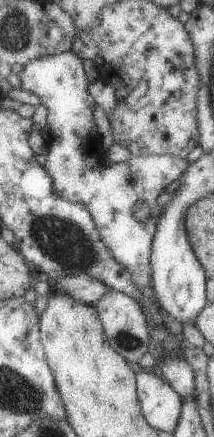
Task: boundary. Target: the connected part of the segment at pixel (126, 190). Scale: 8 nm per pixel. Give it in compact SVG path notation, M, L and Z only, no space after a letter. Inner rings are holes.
M68 50L51 56L40 56L39 58L27 61L20 73L17 75L20 79L20 86L17 89L23 89L28 93L37 95L42 104L47 109L45 123L49 127L49 138L46 142L48 153L46 153L43 168L51 177L52 187L58 197L64 198L73 204L84 206L91 215L92 221L98 230L99 236L103 239L104 245L108 248L110 255L125 267L131 275L131 280L143 295L139 304L146 319L149 329L149 352L154 359L159 358L160 354L165 354L170 350L173 354L182 356L181 349L176 345L172 335L166 333L160 319L158 307L153 303L152 291L149 285L151 267L149 257L151 252L151 239L156 227L156 222L161 214L162 207L156 205L156 197L160 195L163 189L178 179L184 173L188 165L186 159L175 158L168 154L159 156L130 156L130 159L117 164L111 164L107 167L100 165L100 155L105 152L101 146L101 138L96 130L96 123L92 116L94 100L86 92L86 86L89 81L86 80L84 70L82 70L82 60L74 52ZM138 202L143 202L149 207L150 213L145 220L138 221L133 216L133 206Z

